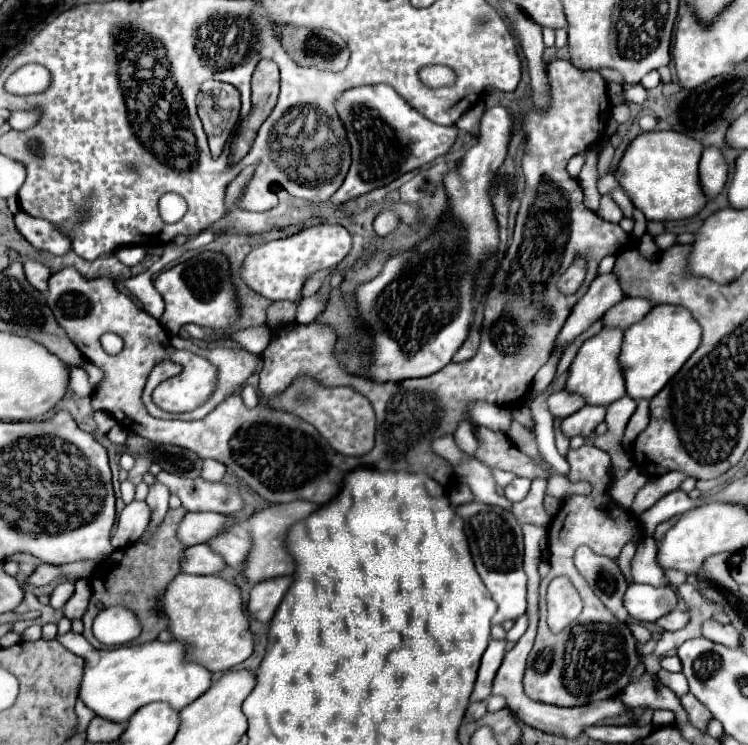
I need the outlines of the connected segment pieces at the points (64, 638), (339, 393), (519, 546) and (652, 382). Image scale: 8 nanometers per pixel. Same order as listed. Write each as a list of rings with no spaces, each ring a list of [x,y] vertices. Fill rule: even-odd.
[[[66,632],[56,636],[58,642],[86,660],[78,698],[100,718],[110,722],[126,722],[138,708],[150,702],[166,702],[180,712],[210,688],[212,674],[194,662],[184,662],[180,642],[148,642],[142,646],[120,646],[114,650],[96,650],[82,634]]]
[[[300,378],[296,380],[282,396],[276,396],[272,402],[274,408],[282,408],[288,412],[296,412],[302,420],[312,424],[328,442],[330,446],[346,456],[362,456],[372,450],[374,446],[374,434],[376,434],[376,416],[372,404],[358,392],[352,392],[352,388],[324,388],[312,378]],[[308,392],[308,402],[296,402],[294,398],[298,394]]]
[[[484,502],[462,504],[456,508],[456,512],[464,518],[464,530],[468,536],[470,552],[474,556],[476,572],[480,574],[490,596],[498,604],[498,612],[494,614],[492,624],[520,618],[526,612],[526,574],[522,570],[524,542],[520,522],[514,518],[514,514],[510,514],[510,510]]]
[[[654,306],[640,322],[624,330],[618,362],[626,380],[628,396],[634,400],[654,398],[698,348],[700,336],[702,330],[698,322],[682,306]]]

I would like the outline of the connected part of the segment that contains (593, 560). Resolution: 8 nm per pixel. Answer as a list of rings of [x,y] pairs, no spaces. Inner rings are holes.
[[[580,546],[576,550],[576,568],[588,582],[588,586],[596,592],[602,604],[618,618],[626,620],[628,612],[622,606],[624,590],[628,588],[628,580],[624,578],[616,560],[594,554],[590,548]]]

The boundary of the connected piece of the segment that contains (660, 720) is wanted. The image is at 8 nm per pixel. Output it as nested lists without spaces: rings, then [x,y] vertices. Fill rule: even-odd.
[[[654,710],[654,726],[662,728],[662,726],[672,726],[674,724],[674,714],[670,710]]]

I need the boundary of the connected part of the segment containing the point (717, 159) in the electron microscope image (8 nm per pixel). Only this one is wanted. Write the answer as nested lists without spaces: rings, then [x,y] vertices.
[[[706,148],[702,152],[698,174],[700,174],[700,186],[706,194],[706,198],[708,200],[716,198],[728,178],[728,166],[718,148]]]

